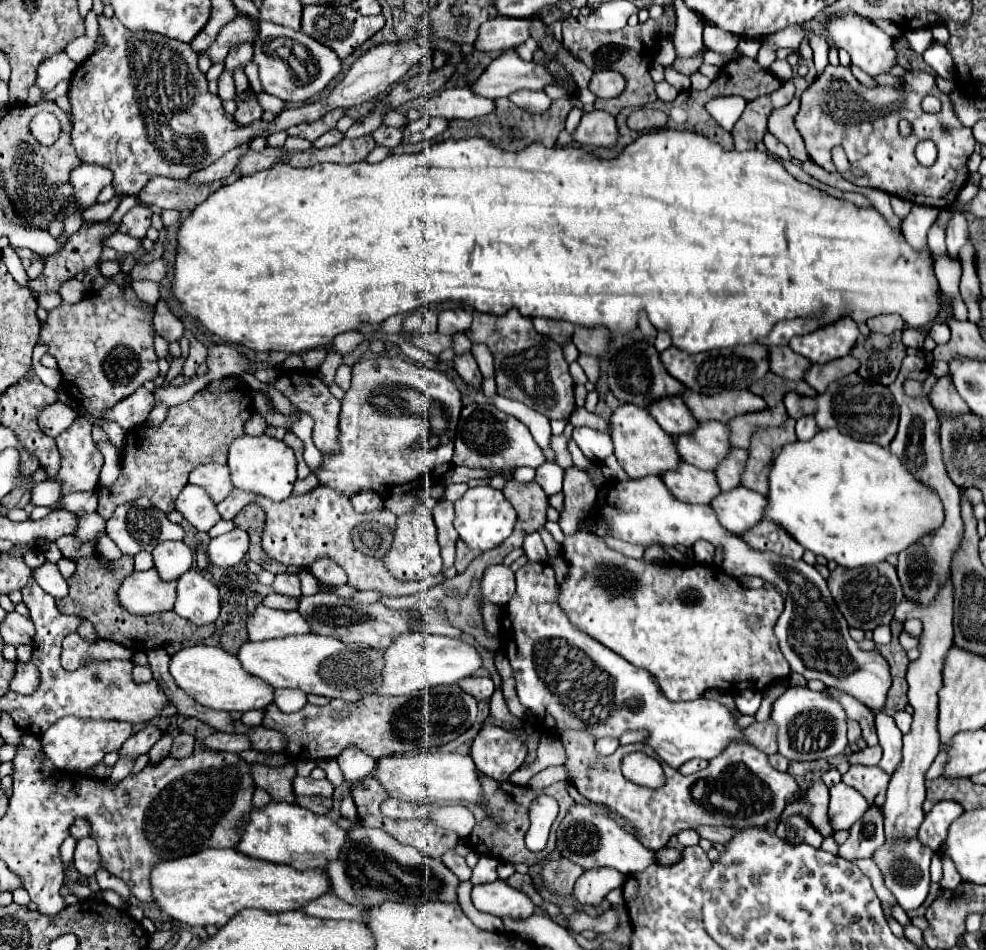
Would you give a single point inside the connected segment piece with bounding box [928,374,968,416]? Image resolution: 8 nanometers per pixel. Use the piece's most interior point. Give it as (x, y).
(943, 395)

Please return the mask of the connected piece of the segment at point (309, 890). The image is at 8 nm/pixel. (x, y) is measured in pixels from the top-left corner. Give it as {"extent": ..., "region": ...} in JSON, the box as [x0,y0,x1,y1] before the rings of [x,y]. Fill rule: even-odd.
{"extent":[150,848,328,926],"region":[[[208,848],[184,858],[162,860],[150,872],[154,904],[172,920],[188,926],[224,926],[236,912],[256,908],[264,912],[298,910],[302,902],[328,892],[324,872],[298,872],[284,864],[272,864],[238,854],[234,848]]]}

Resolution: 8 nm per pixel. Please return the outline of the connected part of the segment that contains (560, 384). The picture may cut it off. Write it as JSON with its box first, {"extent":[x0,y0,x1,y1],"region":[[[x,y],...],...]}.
{"extent":[468,308,574,420],"region":[[[510,308],[506,314],[486,314],[474,310],[474,322],[468,330],[472,342],[482,342],[490,348],[496,368],[498,394],[524,402],[532,410],[540,412],[546,418],[568,420],[574,412],[574,380],[568,372],[568,362],[564,360],[562,348],[548,336],[542,336],[534,330],[532,320],[522,316],[516,308]]]}

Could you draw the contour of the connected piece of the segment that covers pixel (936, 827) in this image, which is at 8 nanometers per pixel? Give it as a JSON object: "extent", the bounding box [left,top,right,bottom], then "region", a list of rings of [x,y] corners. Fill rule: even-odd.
{"extent":[918,800,964,852],"region":[[[942,800],[942,802],[934,804],[934,808],[926,814],[926,818],[918,830],[918,840],[936,852],[948,834],[948,826],[962,812],[964,812],[962,806],[958,806],[958,802],[954,802],[954,800]]]}

